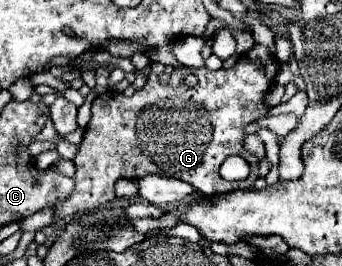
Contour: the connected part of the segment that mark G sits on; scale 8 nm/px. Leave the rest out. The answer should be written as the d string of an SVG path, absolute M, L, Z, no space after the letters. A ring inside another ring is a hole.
M256 43L250 51L246 51L242 57L238 57L234 67L230 67L230 69L212 71L208 67L200 67L200 69L176 67L170 83L160 85L158 75L162 73L162 63L152 63L146 85L137 90L132 97L126 97L118 91L106 91L106 93L98 95L92 103L92 119L90 119L90 123L84 131L84 139L78 145L78 153L74 157L76 189L64 203L56 205L54 211L58 213L58 217L68 217L68 215L74 215L78 211L98 207L98 205L114 199L114 187L112 185L118 179L136 179L136 177L144 177L144 175L152 175L152 173L176 177L180 181L196 187L202 195L228 193L228 191L234 191L234 189L252 187L254 181L258 179L260 161L258 161L256 155L252 155L244 147L244 137L246 137L244 127L270 113L270 107L266 105L264 97L272 89L276 75L278 75L278 69L280 69L280 65L278 65L276 57L272 55L272 51L268 47ZM188 73L198 75L198 86L186 87L186 85L182 85L180 77L188 75ZM230 155L240 155L252 165L248 179L244 179L244 181L224 181L220 177L218 169L220 169L222 161Z

